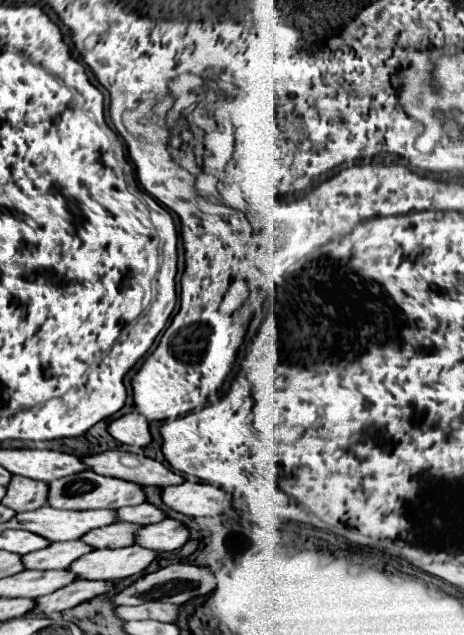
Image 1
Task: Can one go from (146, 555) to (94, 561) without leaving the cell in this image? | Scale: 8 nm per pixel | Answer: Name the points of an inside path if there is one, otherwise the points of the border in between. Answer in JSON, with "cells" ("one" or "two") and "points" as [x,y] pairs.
{"cells":"one","points":[[123,563]]}

